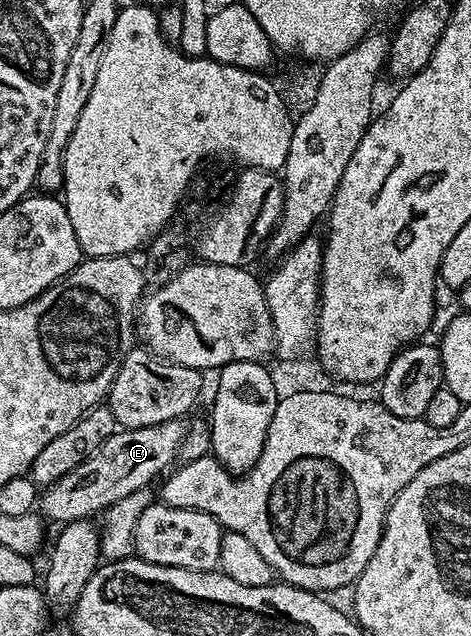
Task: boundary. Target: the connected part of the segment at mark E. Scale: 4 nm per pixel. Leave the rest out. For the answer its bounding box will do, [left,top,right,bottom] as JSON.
[40,419,187,523]

